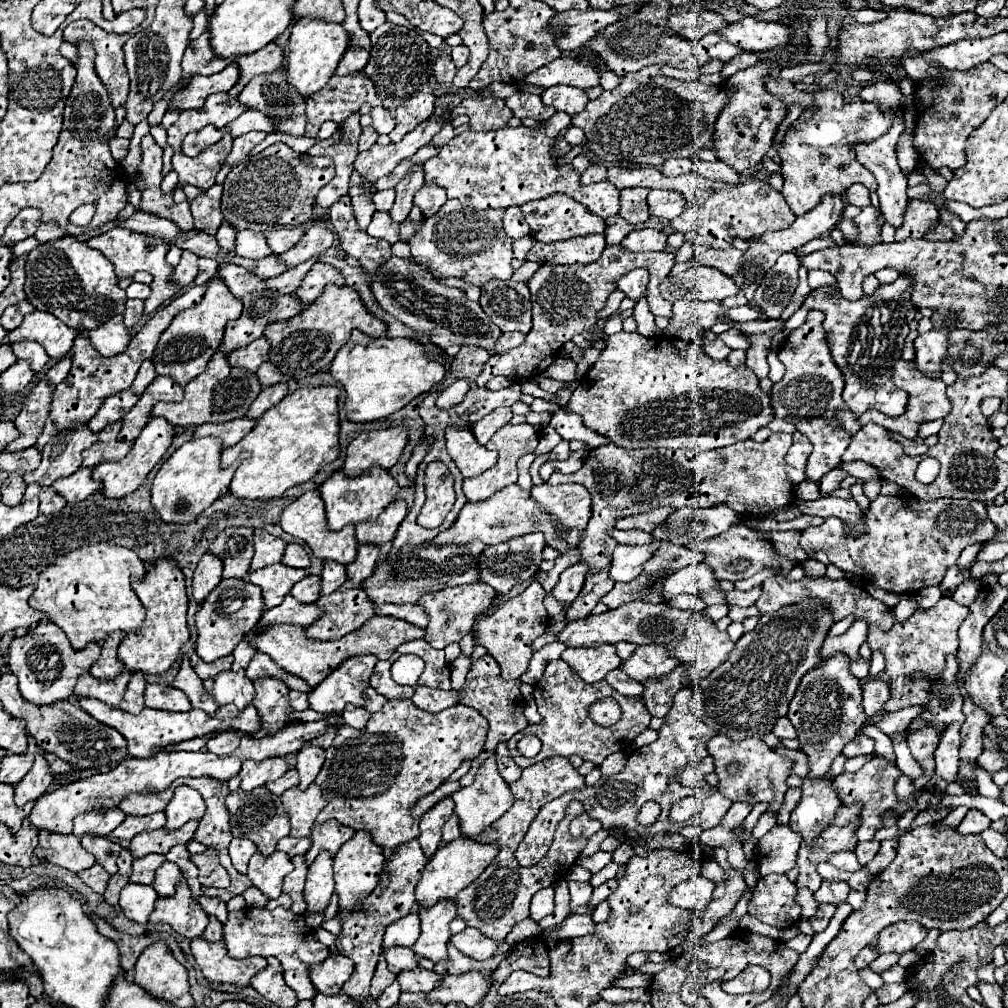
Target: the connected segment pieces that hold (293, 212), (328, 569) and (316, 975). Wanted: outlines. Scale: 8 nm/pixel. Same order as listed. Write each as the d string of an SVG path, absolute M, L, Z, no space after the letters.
M277 142L231 168L223 184L223 218L233 224L235 232L251 228L253 232L271 232L279 226L277 222L283 222L285 226L289 226L289 222L291 226L301 226L311 216L315 194L333 178L333 172L333 160L297 154L283 142Z
M325 562L321 572L321 594L331 594L335 588L343 586L345 580L347 580L345 566L337 562Z
M331 954L327 960L309 968L313 986L323 994L339 994L341 986L349 980L353 962L343 954Z

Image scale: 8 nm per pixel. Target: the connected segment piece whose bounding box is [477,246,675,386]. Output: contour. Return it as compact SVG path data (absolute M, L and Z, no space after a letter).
M607 246L599 260L585 266L539 266L539 270L527 282L533 304L533 328L529 330L525 342L505 354L493 354L485 362L481 374L477 376L477 386L487 384L493 376L507 376L513 382L525 378L537 378L555 360L559 348L571 340L575 334L593 332L597 328L597 314L605 306L607 296L615 290L615 280L633 270L635 266L649 266L650 289L648 289L649 308L655 316L673 318L671 302L665 300L659 286L663 278L675 264L675 254L667 252L625 252L619 246Z

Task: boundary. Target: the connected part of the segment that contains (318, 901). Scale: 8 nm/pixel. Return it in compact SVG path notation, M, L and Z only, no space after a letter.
M321 852L317 860L309 866L305 882L305 902L307 912L321 912L327 908L333 894L333 858L327 852Z

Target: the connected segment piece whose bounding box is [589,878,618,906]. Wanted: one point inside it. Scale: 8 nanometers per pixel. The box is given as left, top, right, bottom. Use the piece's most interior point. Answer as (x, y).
(600, 893)

